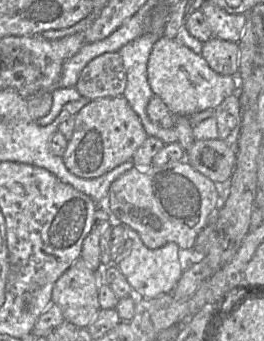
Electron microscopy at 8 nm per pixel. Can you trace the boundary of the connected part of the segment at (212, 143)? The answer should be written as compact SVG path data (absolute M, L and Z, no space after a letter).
M196 140L184 160L215 184L224 187L230 180L236 163L235 147L223 140Z

